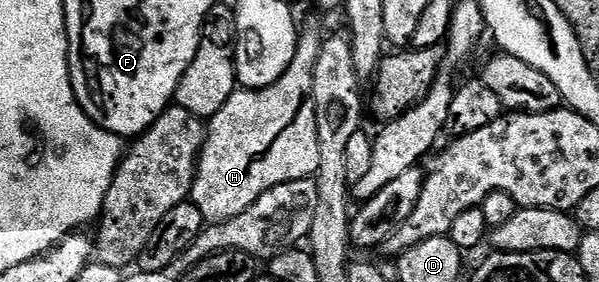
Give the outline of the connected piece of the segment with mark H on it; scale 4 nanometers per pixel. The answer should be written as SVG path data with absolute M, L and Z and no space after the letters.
M316 20L303 21L302 31L296 42L296 53L290 66L274 82L265 88L238 90L207 121L204 145L200 158L196 161L196 177L190 193L191 203L202 210L202 218L209 224L226 222L238 218L242 210L254 206L266 190L282 186L286 182L306 180L315 177L318 170L318 126L314 114L312 91L314 90L314 66L318 66L318 56L324 45L325 37L320 36L320 24Z

